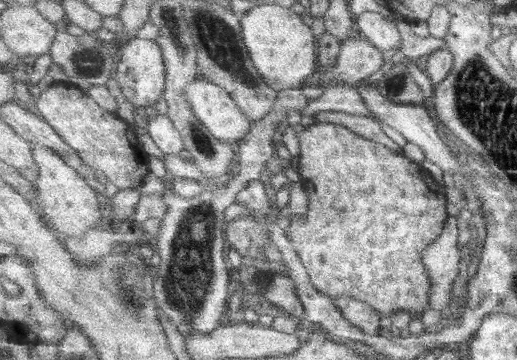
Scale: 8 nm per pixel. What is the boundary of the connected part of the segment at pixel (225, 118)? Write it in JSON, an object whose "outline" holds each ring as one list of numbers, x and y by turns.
{"outline":[[199,74,199,77,194,81,191,81,184,88,184,97,186,101,192,105,192,111,197,115,202,123,206,124,206,127,220,140,226,143,240,142,251,130,252,121,250,121,249,115,242,112,242,109,238,107,236,101,230,96,230,93,226,91,225,87,212,83,206,77]]}

